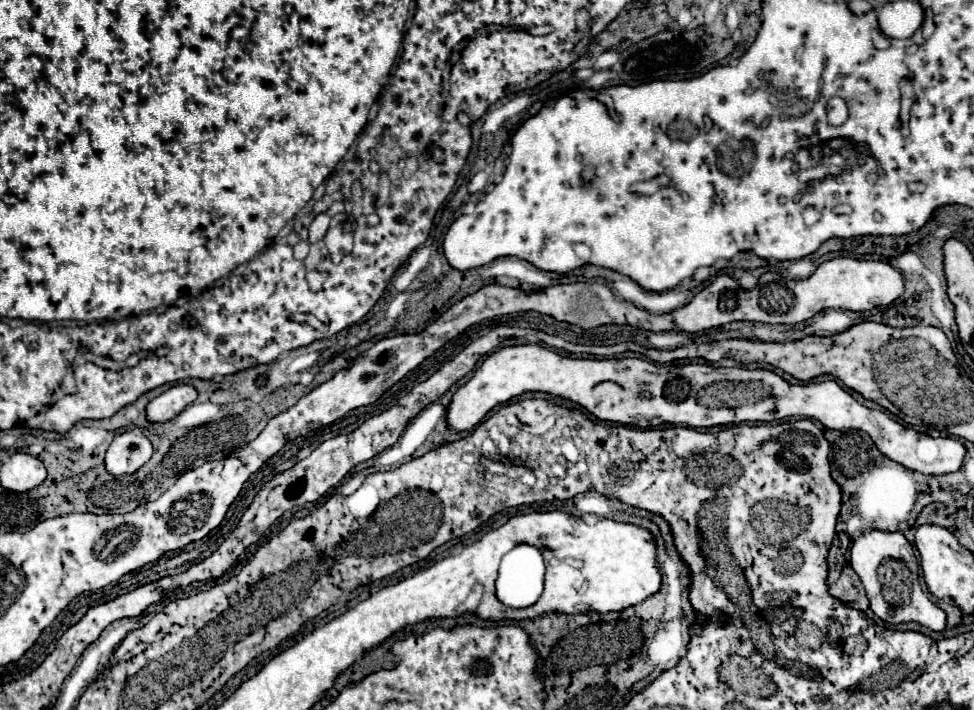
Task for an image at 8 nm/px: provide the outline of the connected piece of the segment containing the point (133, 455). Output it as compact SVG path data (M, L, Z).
M141 432L117 434L107 448L105 468L113 476L137 472L153 454L151 442Z

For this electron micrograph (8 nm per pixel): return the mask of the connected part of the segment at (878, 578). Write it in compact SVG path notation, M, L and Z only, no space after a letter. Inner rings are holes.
M879 532L859 536L851 548L851 566L861 578L871 610L887 624L917 622L931 628L933 632L943 632L947 626L945 612L937 608L921 590L919 584L919 564L913 546L901 532Z

